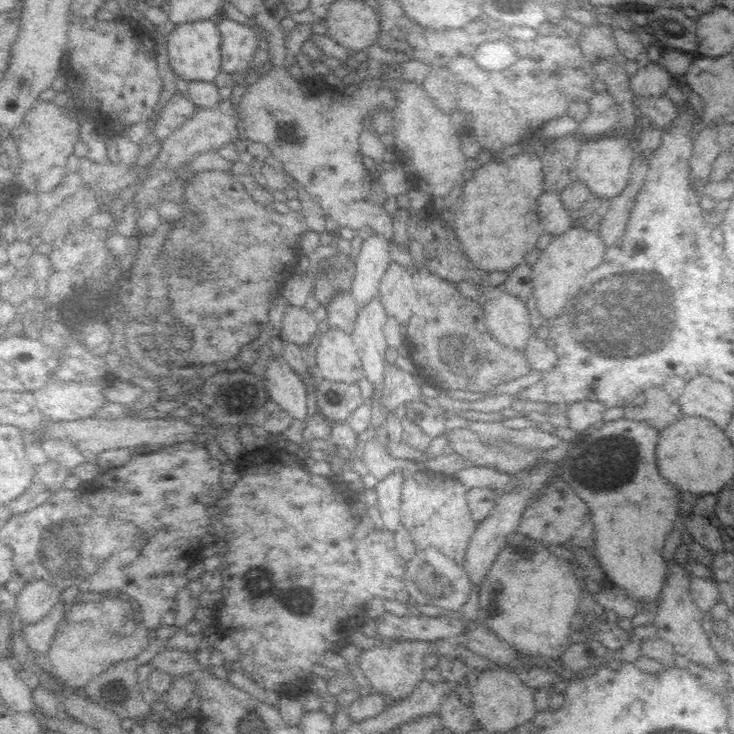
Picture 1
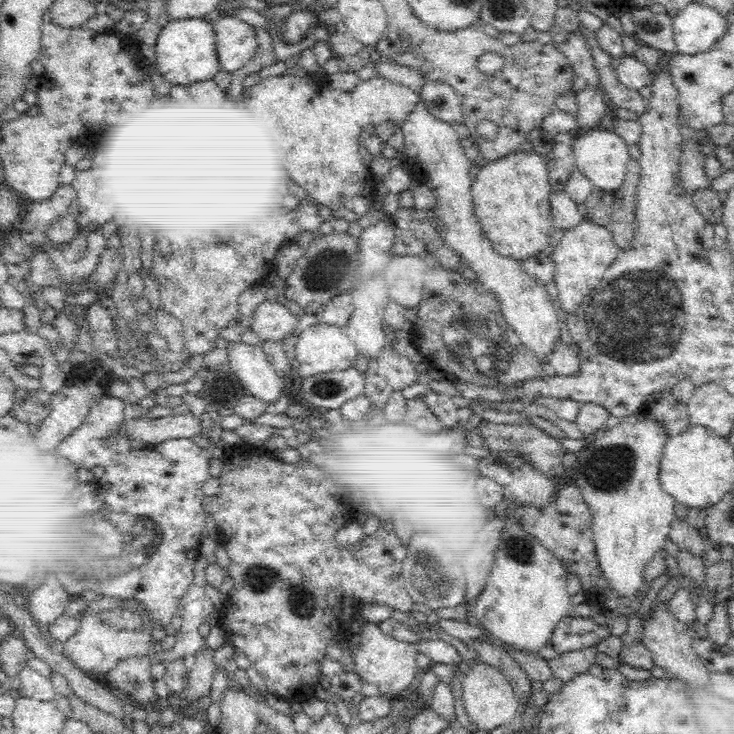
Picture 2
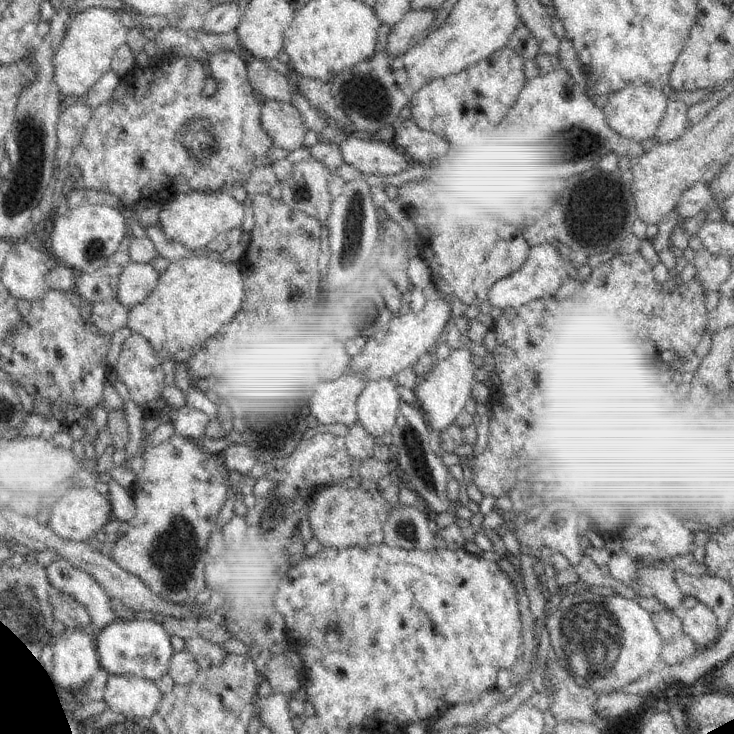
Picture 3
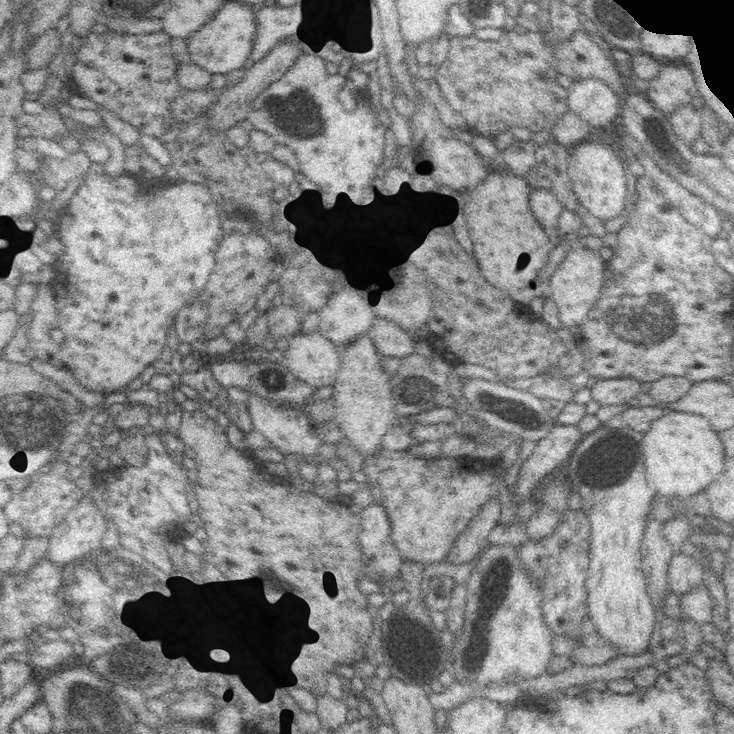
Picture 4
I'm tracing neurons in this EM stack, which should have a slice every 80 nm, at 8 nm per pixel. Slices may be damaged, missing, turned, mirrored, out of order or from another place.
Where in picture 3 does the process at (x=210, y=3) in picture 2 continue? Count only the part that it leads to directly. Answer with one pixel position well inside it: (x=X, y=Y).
(x=131, y=695)

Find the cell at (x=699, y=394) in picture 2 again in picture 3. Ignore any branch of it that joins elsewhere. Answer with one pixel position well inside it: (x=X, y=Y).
(x=261, y=29)

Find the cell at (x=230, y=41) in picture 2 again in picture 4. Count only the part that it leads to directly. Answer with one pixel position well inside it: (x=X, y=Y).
(x=273, y=23)

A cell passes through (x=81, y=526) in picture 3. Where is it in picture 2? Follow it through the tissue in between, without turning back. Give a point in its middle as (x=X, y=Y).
(x=364, y=18)

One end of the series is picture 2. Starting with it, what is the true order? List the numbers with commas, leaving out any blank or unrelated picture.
2, 1, 4, 3

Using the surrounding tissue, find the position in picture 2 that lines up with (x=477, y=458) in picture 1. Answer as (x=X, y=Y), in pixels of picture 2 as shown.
(x=492, y=449)

